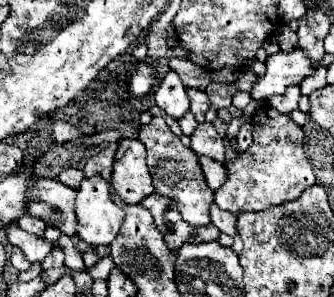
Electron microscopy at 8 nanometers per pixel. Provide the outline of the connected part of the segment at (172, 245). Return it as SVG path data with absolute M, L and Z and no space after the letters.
M150 194L146 196L140 206L148 208L154 216L154 222L158 226L158 230L164 236L164 242L168 244L168 248L172 252L180 250L180 246L184 242L192 242L192 244L200 244L200 242L210 242L210 240L218 240L218 228L214 224L210 224L204 230L196 230L190 224L186 224L176 208L176 204L172 204L168 198L160 196L160 194Z

